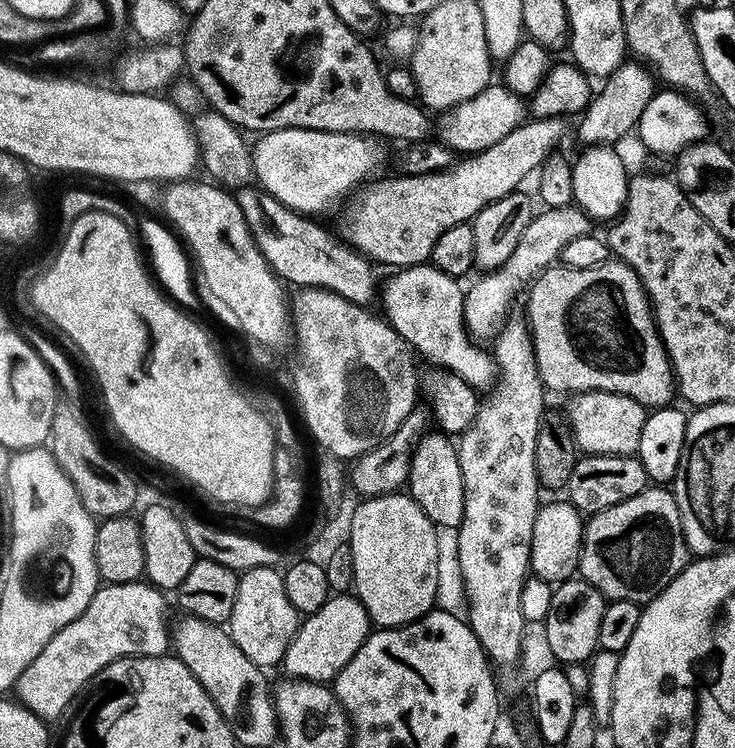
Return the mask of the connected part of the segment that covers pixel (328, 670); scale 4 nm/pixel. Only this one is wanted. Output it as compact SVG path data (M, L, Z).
M329 595L328 601L317 612L309 612L301 619L300 628L294 634L290 646L286 650L282 661L282 668L285 668L289 677L297 680L319 680L321 682L335 681L336 675L358 654L360 647L366 642L370 631L368 611L362 606L362 602L356 599L355 595L336 596Z

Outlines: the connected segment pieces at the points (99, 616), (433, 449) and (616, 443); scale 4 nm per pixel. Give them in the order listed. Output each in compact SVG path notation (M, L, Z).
M143 579L97 588L90 606L74 622L62 626L42 646L42 654L22 670L14 689L15 699L41 720L52 722L60 718L55 716L69 711L68 703L110 662L124 656L165 655L170 648L170 619L164 613L164 596L155 584Z
M439 430L429 431L416 443L408 471L407 491L418 502L418 506L422 506L433 524L441 529L459 529L464 513L462 466L458 462L456 449L457 445L445 433Z
M582 392L571 397L566 407L568 425L576 439L576 447L581 453L590 456L630 456L638 450L638 438L642 438L642 426L646 409L634 398L613 392Z

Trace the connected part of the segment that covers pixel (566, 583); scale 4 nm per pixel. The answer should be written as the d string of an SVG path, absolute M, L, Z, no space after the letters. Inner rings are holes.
M583 578L561 580L553 587L550 610L542 621L544 640L556 659L553 661L564 666L580 664L583 660L583 664L591 661L600 647L599 630L605 607L606 601L602 593Z

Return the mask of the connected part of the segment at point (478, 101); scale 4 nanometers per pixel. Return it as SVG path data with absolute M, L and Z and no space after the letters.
M491 84L482 89L474 98L456 104L447 109L438 122L438 136L443 144L458 154L475 154L494 146L506 138L527 117L528 108L525 99L514 93L504 84Z

